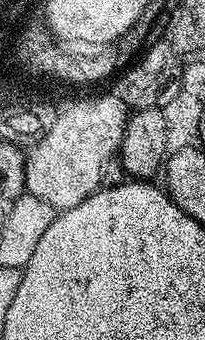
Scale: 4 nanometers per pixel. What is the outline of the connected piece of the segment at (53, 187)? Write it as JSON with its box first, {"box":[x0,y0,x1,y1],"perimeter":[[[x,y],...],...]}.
{"box":[26,92,127,212],"perimeter":[[[110,92],[62,106],[55,123],[26,154],[26,193],[44,200],[44,204],[52,204],[55,212],[76,208],[76,204],[103,185],[102,173],[110,157],[113,159],[119,153],[127,119],[127,106]]]}

